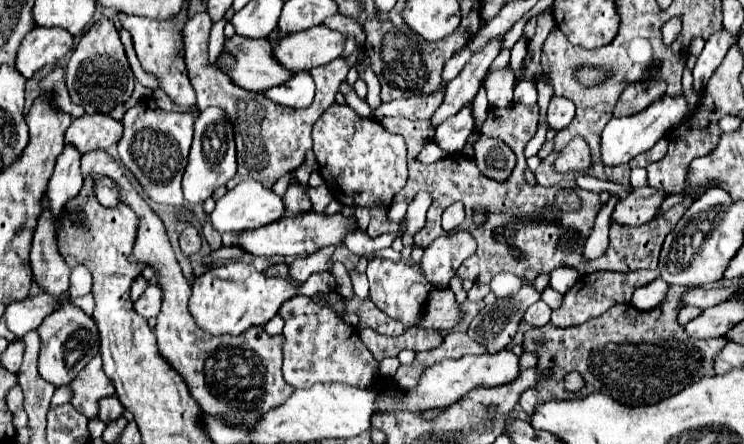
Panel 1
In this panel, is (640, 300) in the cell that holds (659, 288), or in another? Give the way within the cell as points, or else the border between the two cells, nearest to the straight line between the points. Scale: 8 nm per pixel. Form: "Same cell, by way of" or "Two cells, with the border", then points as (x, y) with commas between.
Same cell, by way of (651, 299)

